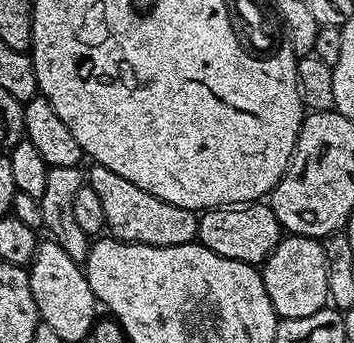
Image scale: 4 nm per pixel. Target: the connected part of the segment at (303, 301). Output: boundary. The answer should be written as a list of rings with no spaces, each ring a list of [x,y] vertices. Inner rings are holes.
[[[288,235],[281,238],[262,264],[262,274],[266,285],[266,294],[270,296],[270,305],[274,305],[280,319],[290,317],[310,317],[310,313],[318,313],[329,306],[328,286],[326,285],[326,253],[324,244],[319,239],[311,239],[305,235]]]

